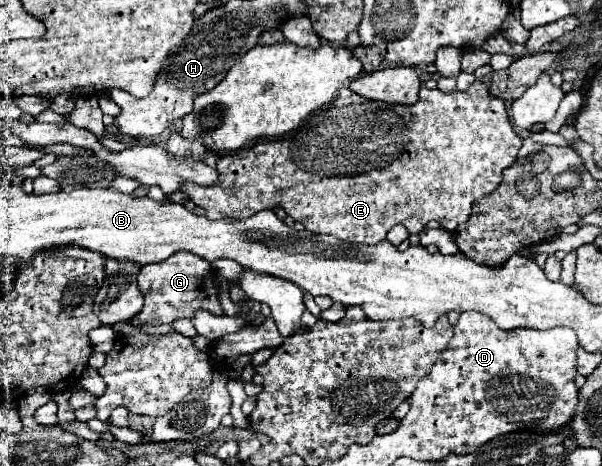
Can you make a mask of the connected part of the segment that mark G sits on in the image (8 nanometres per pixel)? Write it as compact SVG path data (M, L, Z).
M175 253L159 265L143 265L137 277L139 289L143 291L143 309L129 322L134 326L168 324L183 317L193 319L199 309L205 309L213 315L225 315L212 275L211 263L195 257L193 253Z

